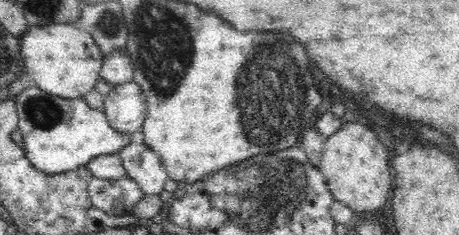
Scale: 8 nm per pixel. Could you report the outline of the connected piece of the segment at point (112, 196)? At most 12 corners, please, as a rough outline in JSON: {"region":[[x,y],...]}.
{"region":[[127,175],[93,177],[93,207],[114,217],[130,216],[145,196]]}

